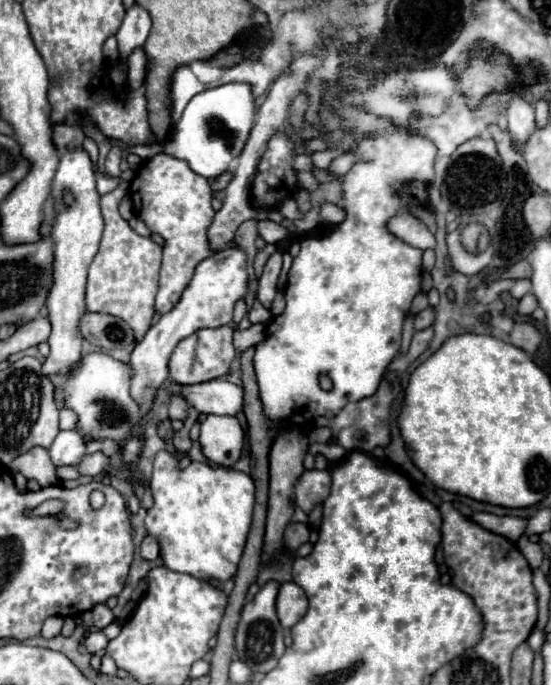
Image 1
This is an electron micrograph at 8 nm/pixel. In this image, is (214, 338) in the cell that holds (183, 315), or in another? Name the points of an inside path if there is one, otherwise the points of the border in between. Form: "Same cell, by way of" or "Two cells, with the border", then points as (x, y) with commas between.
Two cells, with the border (169, 379), (169, 359), (175, 347), (183, 339), (186, 339), (199, 329), (232, 324)

